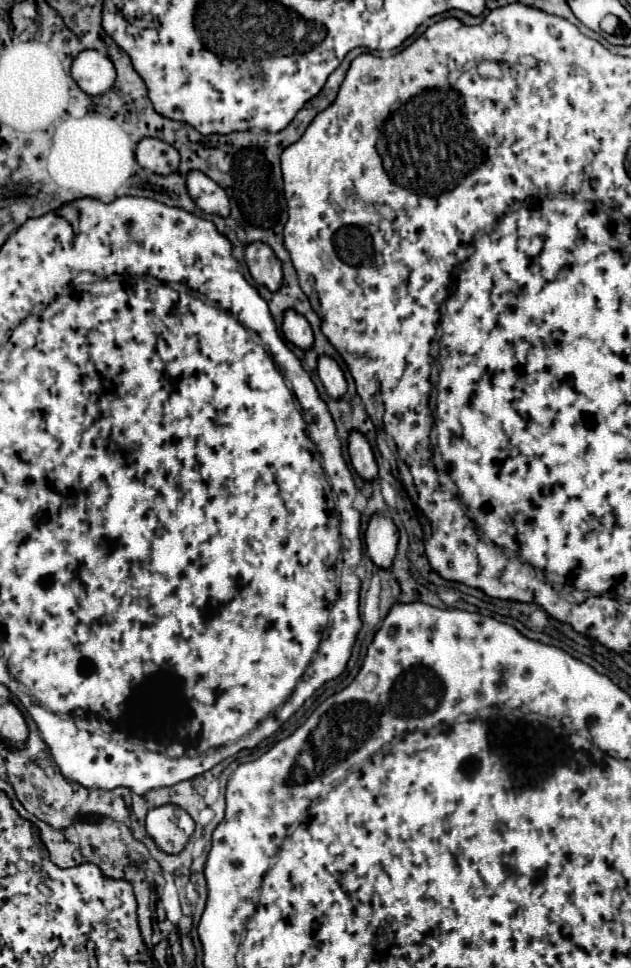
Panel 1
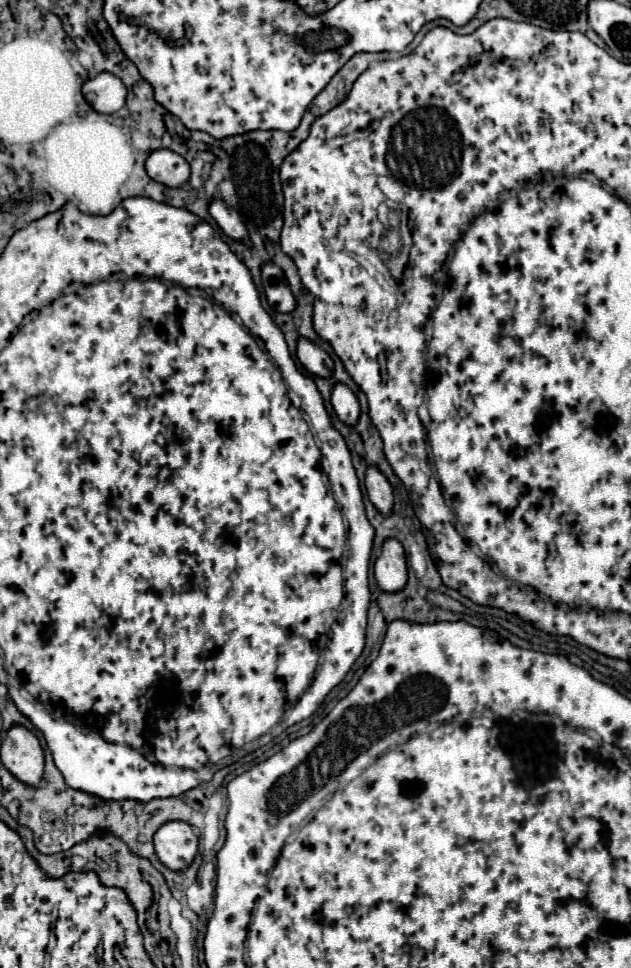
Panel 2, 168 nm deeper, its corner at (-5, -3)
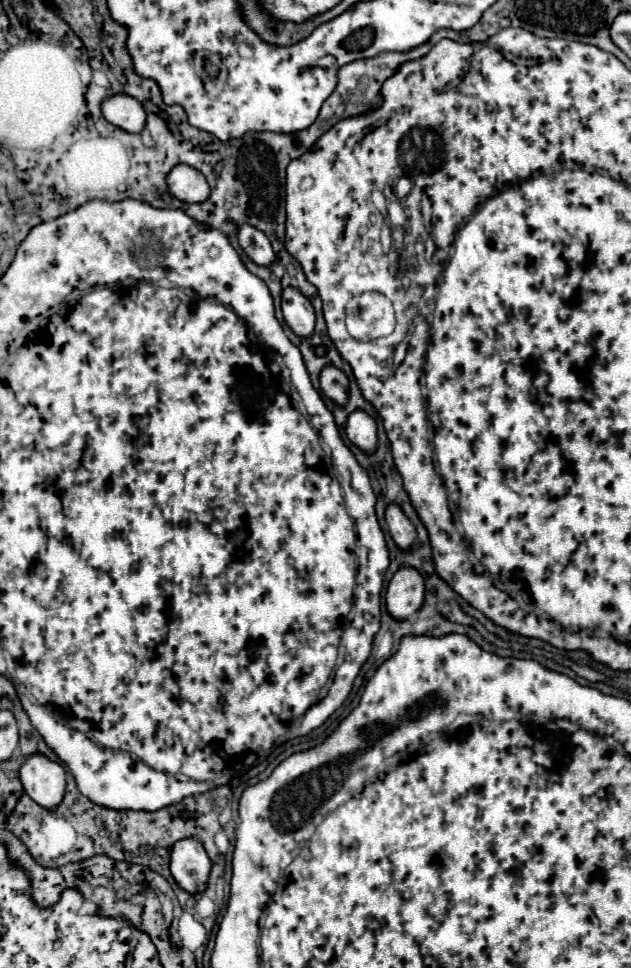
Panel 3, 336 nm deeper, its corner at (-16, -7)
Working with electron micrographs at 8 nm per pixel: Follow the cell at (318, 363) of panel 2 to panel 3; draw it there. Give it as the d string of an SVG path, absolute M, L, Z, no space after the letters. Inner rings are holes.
M324 368L320 374L322 392L334 400L338 406L346 406L348 402L348 378L338 368Z

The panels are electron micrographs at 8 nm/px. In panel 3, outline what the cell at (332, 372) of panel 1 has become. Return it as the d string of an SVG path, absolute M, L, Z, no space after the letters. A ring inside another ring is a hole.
M356 410L354 414L350 414L348 426L346 426L346 436L348 436L348 440L350 440L354 446L358 446L364 454L376 452L376 444L378 444L376 422L374 422L372 416L368 416L366 412Z

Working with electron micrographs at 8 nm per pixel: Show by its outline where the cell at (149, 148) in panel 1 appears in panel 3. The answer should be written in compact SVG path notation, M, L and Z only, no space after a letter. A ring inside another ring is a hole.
M186 164L172 168L172 172L168 174L168 188L174 198L186 204L200 204L210 196L210 186L202 172L196 172Z

